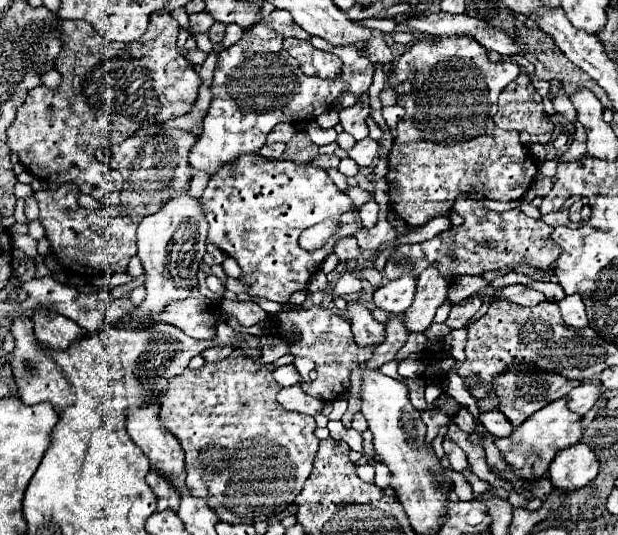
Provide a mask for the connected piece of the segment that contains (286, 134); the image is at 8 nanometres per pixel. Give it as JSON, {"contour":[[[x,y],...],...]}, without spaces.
{"contour":[[[277,124],[269,136],[267,136],[267,142],[265,144],[275,144],[275,142],[289,142],[299,130],[295,128],[295,124]]]}

